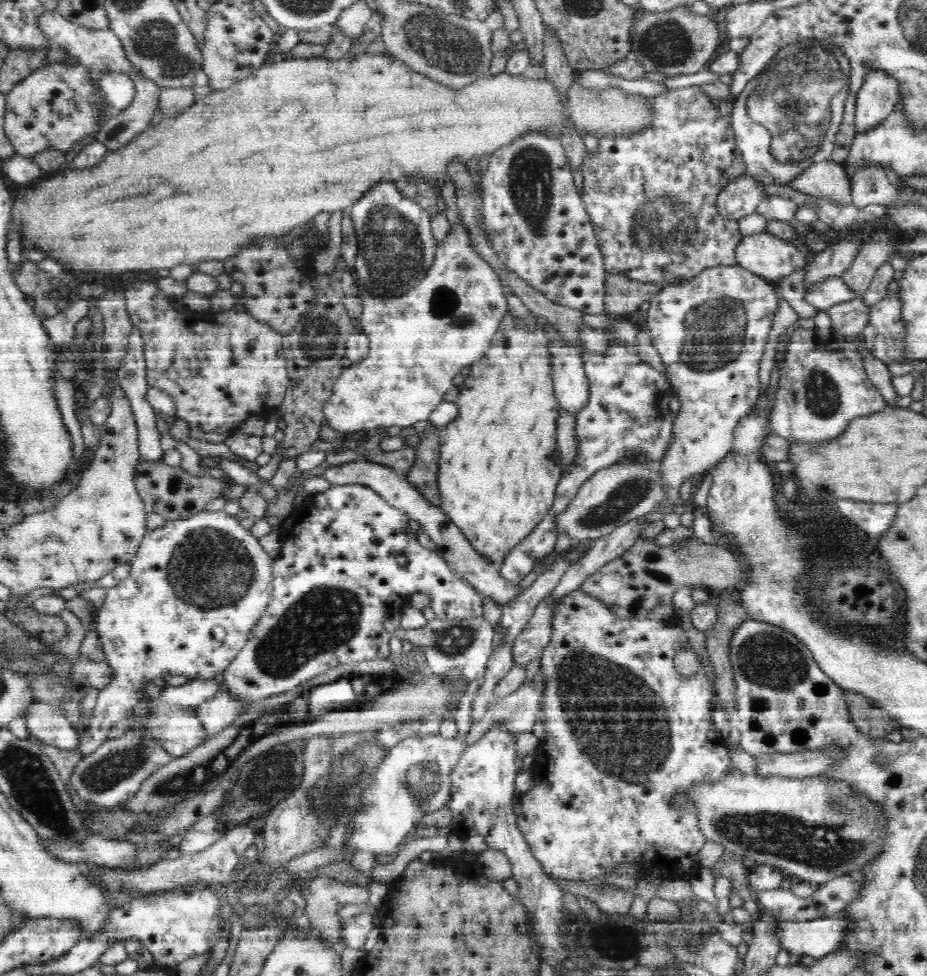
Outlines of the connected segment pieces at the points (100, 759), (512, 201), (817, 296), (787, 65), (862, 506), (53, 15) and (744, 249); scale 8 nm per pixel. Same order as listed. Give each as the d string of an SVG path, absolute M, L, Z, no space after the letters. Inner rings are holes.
M131 730L122 734L120 738L106 740L98 750L80 758L74 772L70 774L70 785L79 797L89 804L98 805L98 807L120 805L138 793L142 783L173 758L150 735Z
M544 131L524 133L491 154L487 170L481 178L480 211L495 254L512 273L546 295L556 305L600 315L605 312L607 271L594 227L586 212L582 195L574 185L571 172L561 139Z
M830 276L820 284L812 284L804 296L805 302L812 304L818 311L825 311L835 304L842 304L856 298L856 293L844 283L842 277Z
M806 39L786 46L732 102L731 127L752 178L764 185L784 185L810 165L831 160L850 84L846 57L826 40Z
M838 499L836 506L838 510L851 522L854 522L859 529L868 532L870 536L882 536L890 530L891 522L894 522L895 514L899 505L882 504L878 502L860 502L854 499Z
M57 10L47 11L42 18L38 18L38 24L47 38L51 39L53 49L68 51L69 57L87 68L91 76L104 75L105 73L124 73L133 77L136 73L140 73L128 60L121 41L110 28L97 30L78 26L66 21L57 13Z
M767 232L744 236L735 255L742 269L778 283L808 264L808 258L796 245Z

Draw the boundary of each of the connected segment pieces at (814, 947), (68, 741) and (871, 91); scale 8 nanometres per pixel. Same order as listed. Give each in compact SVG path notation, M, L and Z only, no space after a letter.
M839 914L807 921L783 920L777 924L774 935L780 941L781 949L790 953L794 960L804 956L818 960L840 946L852 923Z
M33 702L22 714L30 735L42 743L62 750L78 751L79 730L65 716L62 708L44 702Z
M880 69L867 72L857 94L856 134L884 122L898 106L898 79Z

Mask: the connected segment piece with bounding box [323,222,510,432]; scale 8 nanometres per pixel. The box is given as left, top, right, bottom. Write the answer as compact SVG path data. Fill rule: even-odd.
M456 224L450 234L438 243L438 250L436 250L434 262L431 263L427 273L423 275L416 286L411 287L405 295L398 297L380 298L376 294L372 294L362 286L361 282L357 282L359 287L359 294L361 295L363 311L359 321L362 325L362 330L369 338L369 351L366 358L363 358L357 363L353 363L349 367L344 367L341 375L335 380L334 386L331 388L330 398L323 404L323 418L325 422L330 424L330 428L336 432L358 432L358 430L376 430L376 428L386 428L386 426L400 426L402 428L411 426L420 420L427 420L433 410L440 402L444 401L444 394L450 390L452 380L462 372L462 368L468 368L484 357L486 350L489 350L490 344L493 342L494 334L497 334L498 326L508 314L509 306L507 305L506 290L503 288L501 278L498 273L492 269L490 263L482 258L478 251L473 248L472 239L470 239L470 232L466 229L466 224Z

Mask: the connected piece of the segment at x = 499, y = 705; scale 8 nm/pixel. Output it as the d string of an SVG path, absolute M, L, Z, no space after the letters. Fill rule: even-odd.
M535 677L532 681L526 680L514 694L497 699L487 708L479 721L471 726L470 736L466 740L467 746L480 741L494 724L503 724L503 728L510 735L530 733L538 720L542 688L544 688L542 680Z

